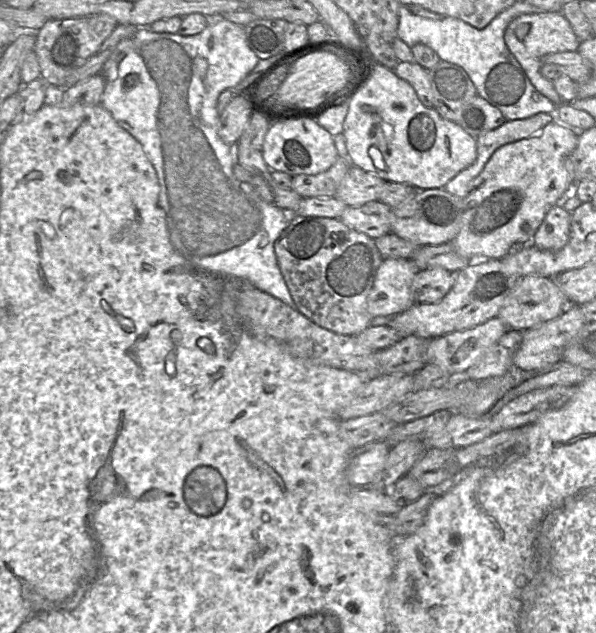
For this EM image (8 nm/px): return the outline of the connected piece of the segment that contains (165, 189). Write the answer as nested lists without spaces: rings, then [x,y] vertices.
[[[223,17],[211,19],[208,26],[202,32],[191,36],[182,36],[179,33],[156,33],[150,30],[149,27],[140,27],[133,36],[120,41],[104,63],[100,74],[105,80],[105,88],[100,104],[110,112],[113,119],[122,128],[128,131],[142,145],[145,154],[155,168],[160,186],[159,205],[165,212],[170,240],[175,250],[194,266],[213,271],[214,273],[210,275],[210,278],[214,280],[227,280],[228,277],[245,279],[255,288],[280,299],[290,307],[296,308],[274,251],[275,241],[290,224],[291,214],[294,212],[287,212],[266,202],[251,183],[240,181],[235,177],[233,168],[235,164],[238,164],[238,160],[236,160],[236,148],[223,142],[219,136],[220,114],[217,110],[219,95],[224,90],[233,88],[240,83],[255,68],[260,60],[248,45],[244,27]]]

